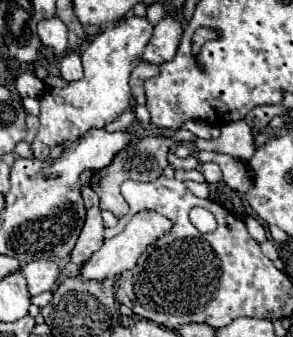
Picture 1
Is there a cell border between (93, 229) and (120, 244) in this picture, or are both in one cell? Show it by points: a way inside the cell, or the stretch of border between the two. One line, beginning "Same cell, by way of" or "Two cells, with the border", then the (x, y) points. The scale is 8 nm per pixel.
Two cells, with the border (75, 267), (81, 266), (85, 261), (89, 260), (93, 253), (101, 249), (105, 239)

